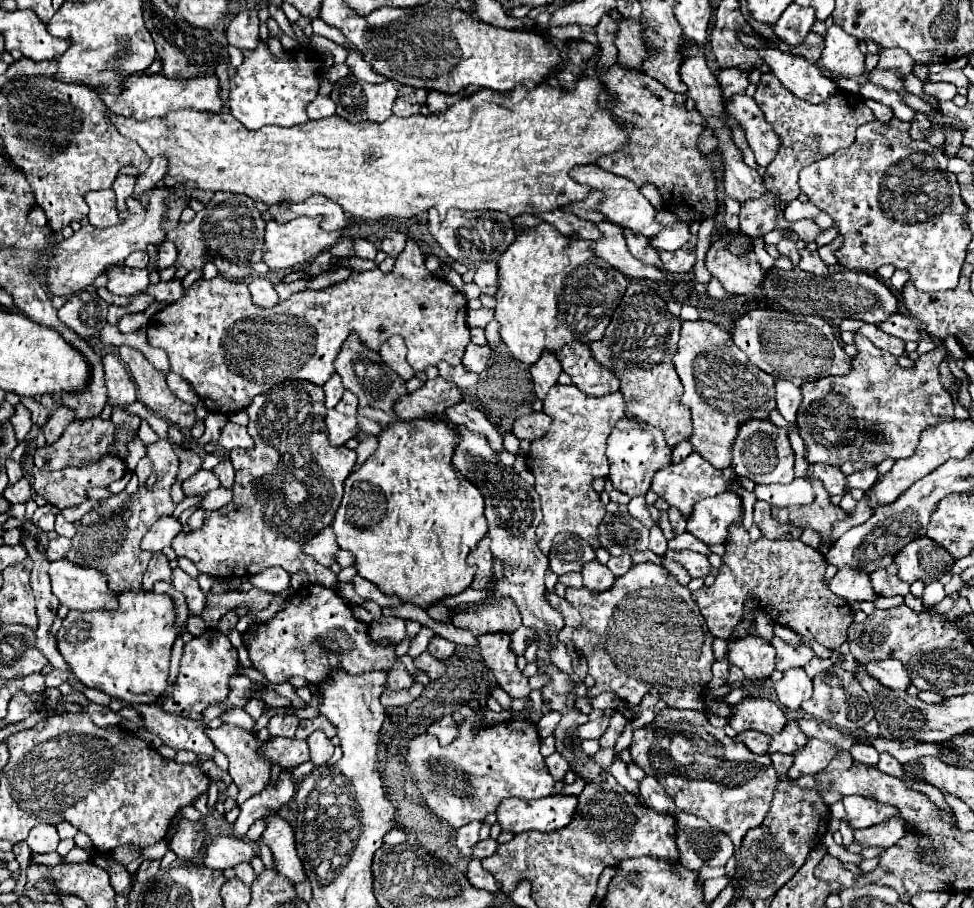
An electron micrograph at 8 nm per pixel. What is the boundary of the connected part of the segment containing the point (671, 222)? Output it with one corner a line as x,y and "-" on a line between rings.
668,209
658,211
658,221
664,223
664,231
650,239
650,245
662,251
676,251
690,239
690,225
686,221
678,221
674,213

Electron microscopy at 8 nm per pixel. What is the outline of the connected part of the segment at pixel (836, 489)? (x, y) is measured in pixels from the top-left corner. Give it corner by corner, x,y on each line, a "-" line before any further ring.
824,463
810,465
808,469
812,475
816,475
824,483
824,487
830,495
844,495
846,493
848,485
846,485
846,477
840,469
832,467
832,465
824,465

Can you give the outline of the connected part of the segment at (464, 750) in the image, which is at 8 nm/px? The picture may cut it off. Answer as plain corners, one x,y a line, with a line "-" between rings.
480,707
474,709
474,715
462,719
462,721
458,723
458,737
456,737
450,745
446,745
446,747
442,747
442,745
438,743
438,739
436,739
434,735
428,735
428,733
414,737
414,739
408,743
406,769
408,769
410,777
412,777
412,781
416,783
416,787
420,789
422,799
424,799
424,803
428,805
428,809
430,809
438,819
444,819
446,823
450,823
452,829
458,829
458,827
462,827
462,825
466,825
466,823
470,823
470,821
484,821
484,817
486,817
488,813
494,813
494,811
498,809
498,805
502,803
502,799
506,799
506,797
540,799
540,797
552,795
552,791
554,791
554,779
550,777
550,771
548,771
546,765
544,765
544,757
540,755
540,737
538,737
536,723
532,723
530,719
510,719
510,721
502,721
502,723
488,723
488,721
484,719
484,709
480,709

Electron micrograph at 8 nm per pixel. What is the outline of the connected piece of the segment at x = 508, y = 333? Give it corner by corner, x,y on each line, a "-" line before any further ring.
550,223
538,227
514,227
516,239
510,249
500,255
498,261
498,293
496,293
496,321
500,323
500,335
512,355
532,365
538,361
542,351
560,351
570,341
592,343
604,337
604,329
610,323
614,309
618,307
622,293
628,287
628,281
618,269
606,265
600,257
590,253
590,241
578,239
574,245
566,245
566,237
558,233

